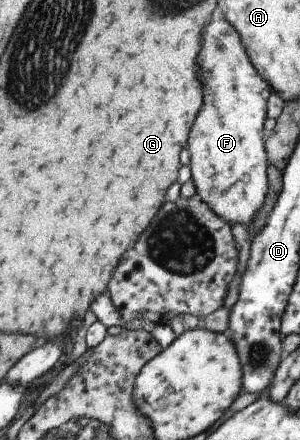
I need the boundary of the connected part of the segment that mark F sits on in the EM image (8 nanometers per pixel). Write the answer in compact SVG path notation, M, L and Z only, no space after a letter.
M223 18L209 21L202 28L200 51L197 57L197 78L203 89L202 105L193 119L187 135L185 150L188 151L191 180L196 194L227 224L240 223L248 227L258 209L264 204L268 190L265 169L267 159L264 142L266 133L262 123L266 118L266 99L271 87L260 77L246 55L238 32Z

